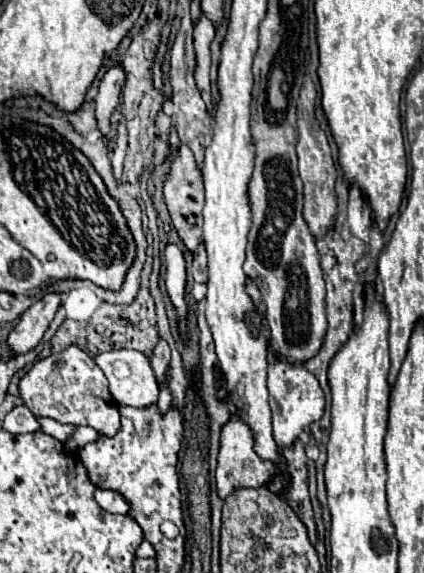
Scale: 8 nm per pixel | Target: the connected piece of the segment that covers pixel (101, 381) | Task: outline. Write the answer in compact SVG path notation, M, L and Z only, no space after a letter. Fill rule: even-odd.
M70 345L60 353L52 353L32 365L18 383L24 405L40 417L52 417L60 423L90 425L98 433L114 437L120 431L120 413L114 403L108 379L96 361L78 345Z

